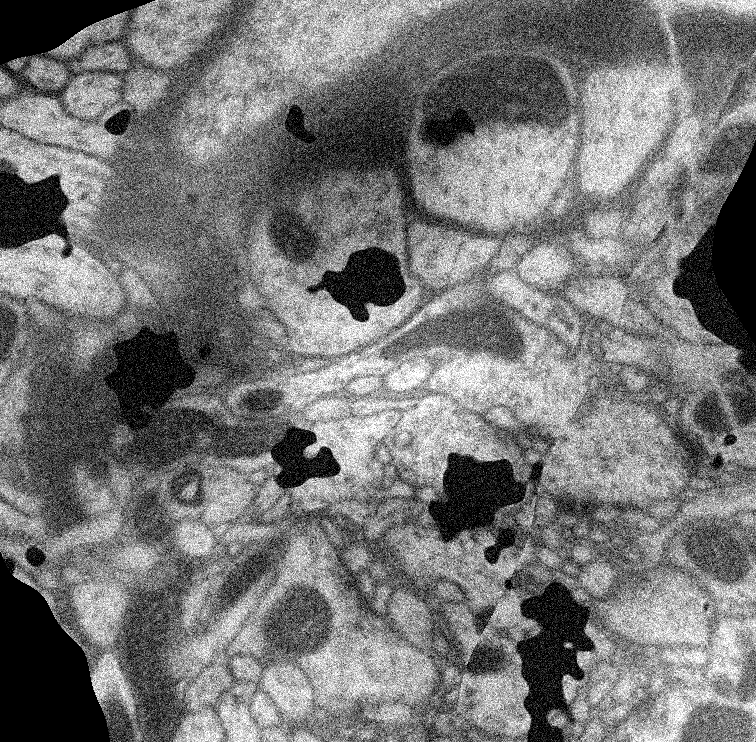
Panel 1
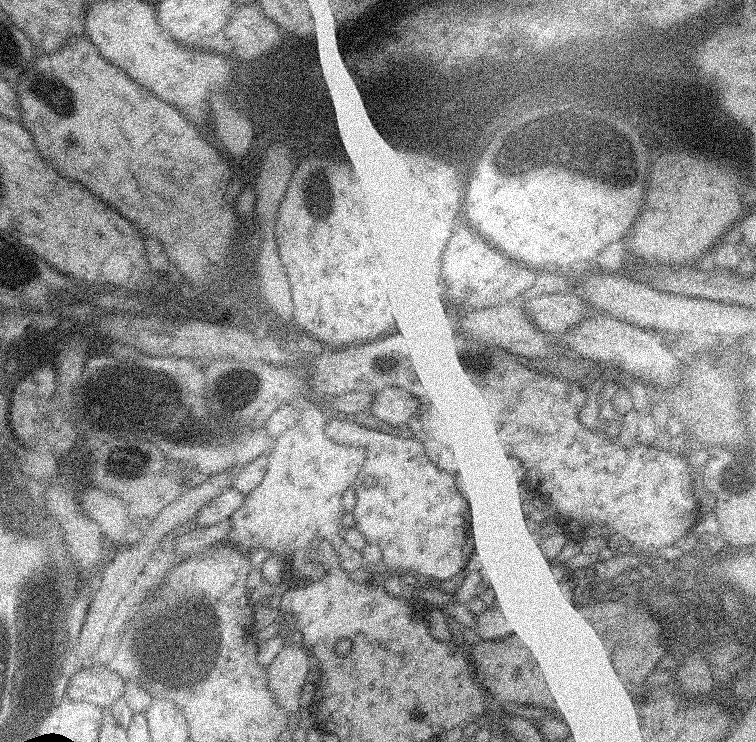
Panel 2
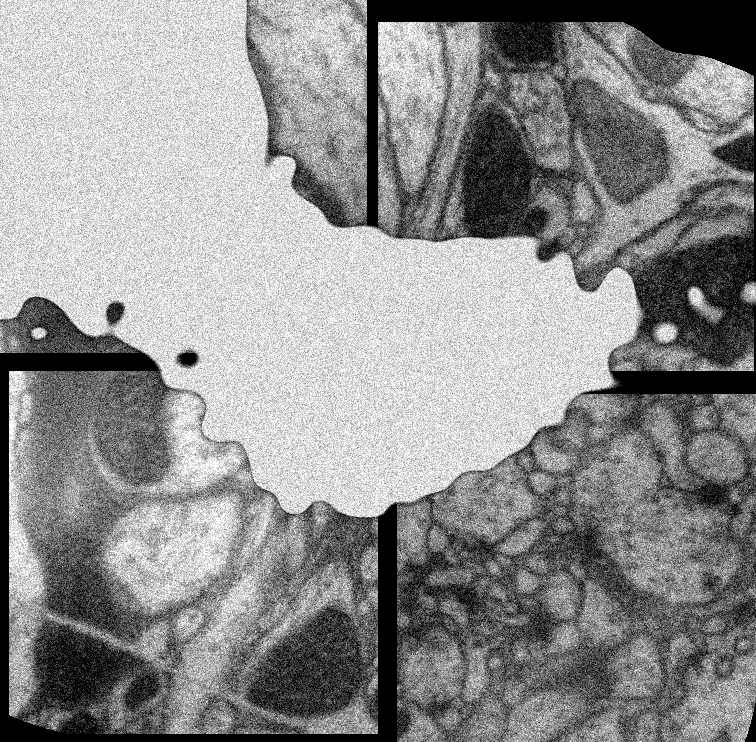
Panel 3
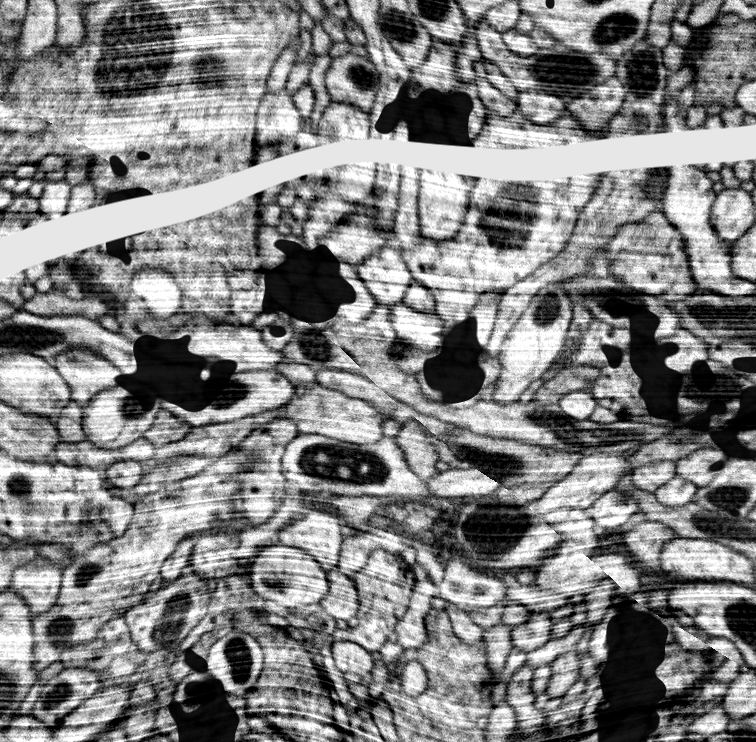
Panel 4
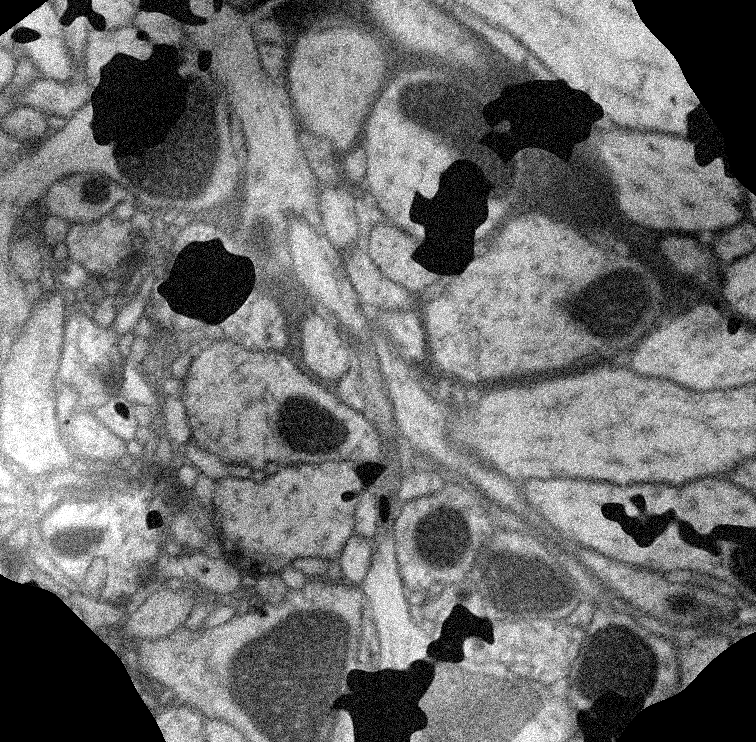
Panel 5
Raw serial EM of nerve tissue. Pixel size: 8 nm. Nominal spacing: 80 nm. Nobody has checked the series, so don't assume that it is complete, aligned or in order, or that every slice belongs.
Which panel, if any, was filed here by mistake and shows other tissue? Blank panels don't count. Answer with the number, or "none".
4

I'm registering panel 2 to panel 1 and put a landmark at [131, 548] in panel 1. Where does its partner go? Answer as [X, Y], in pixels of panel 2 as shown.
[55, 498]

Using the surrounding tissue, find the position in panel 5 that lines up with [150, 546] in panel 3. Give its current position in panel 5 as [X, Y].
[346, 59]

